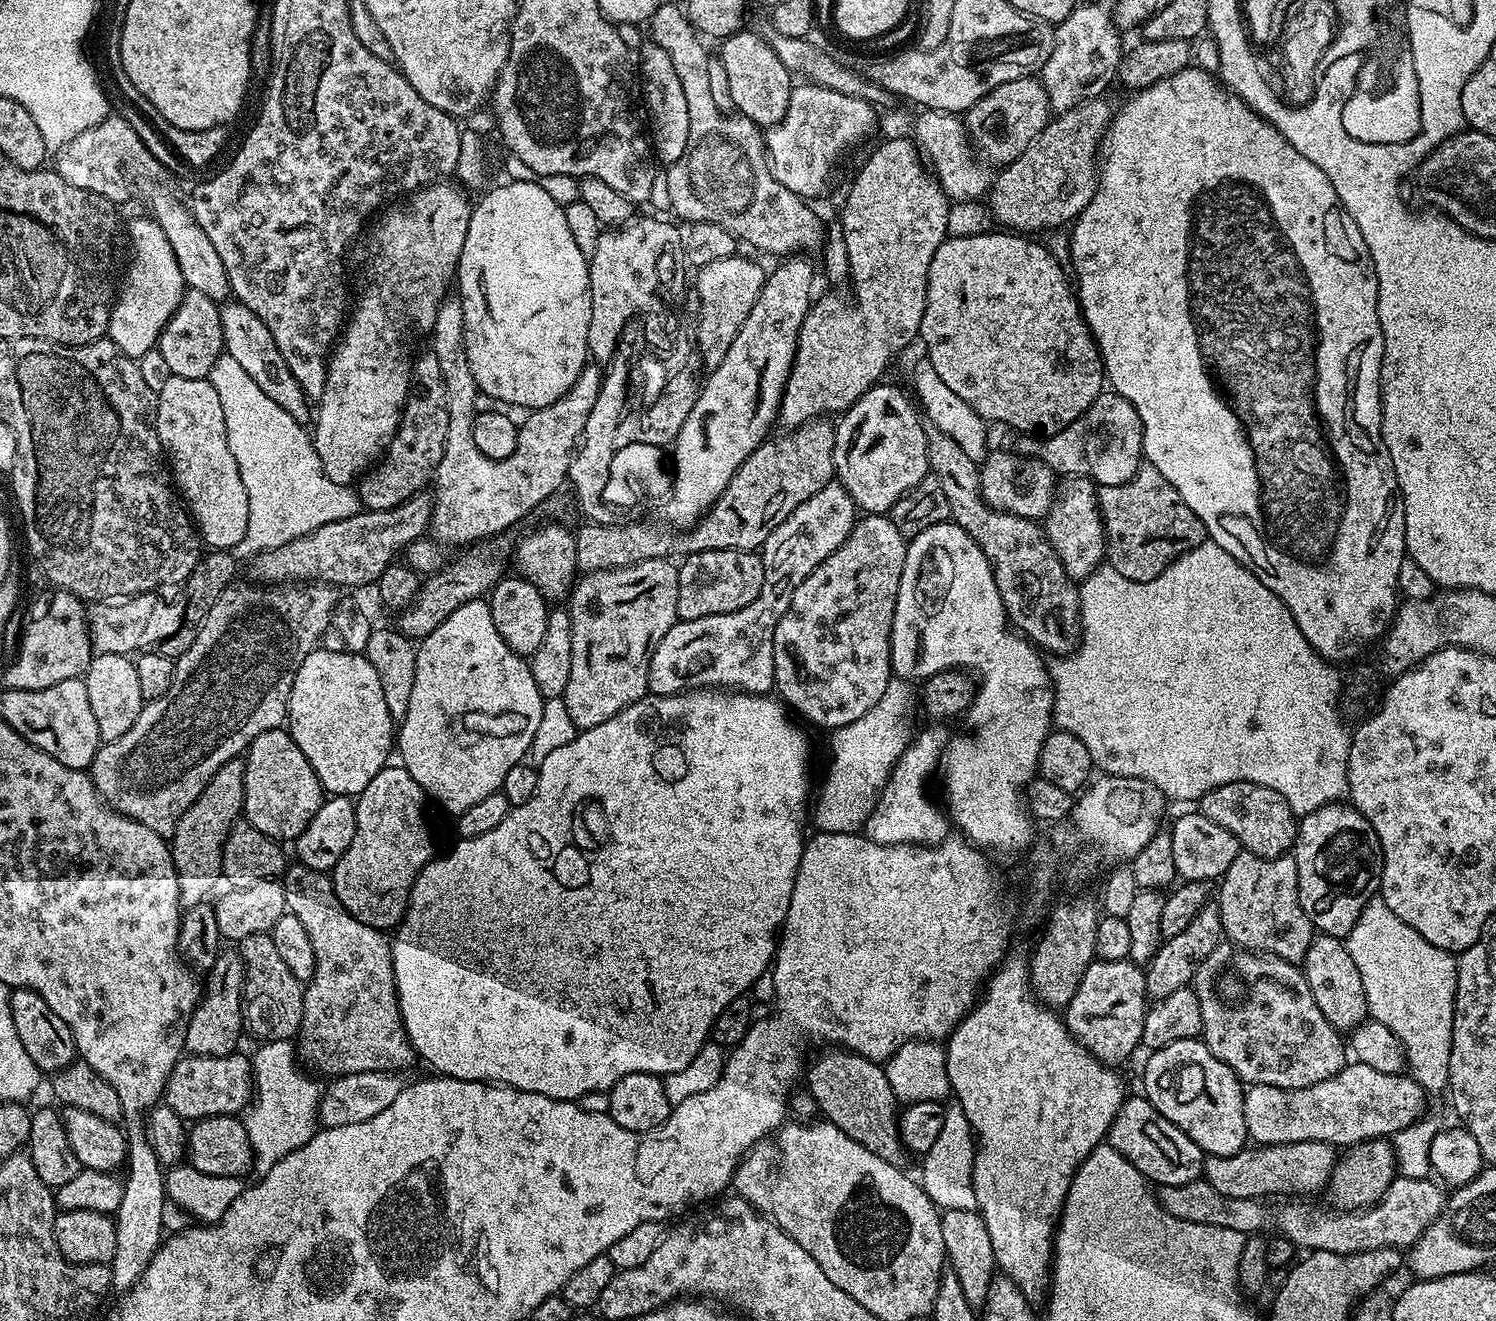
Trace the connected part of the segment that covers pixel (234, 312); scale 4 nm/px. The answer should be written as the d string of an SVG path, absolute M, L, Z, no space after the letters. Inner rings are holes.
M235 298L220 304L220 317L224 331L224 352L237 360L242 365L242 370L246 370L250 378L254 378L254 382L258 382L258 387L262 389L262 394L266 394L266 398L274 398L274 402L278 402L278 406L282 406L282 410L286 410L290 418L307 425L310 420L309 393L305 385L299 384L294 374L290 374L290 366L286 366L286 358L278 350L274 334L266 330L266 322L262 322L262 318L258 318L258 314L250 310L250 306L241 304Z

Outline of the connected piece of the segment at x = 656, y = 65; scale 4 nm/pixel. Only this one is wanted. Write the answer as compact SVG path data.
M645 42L644 45L640 48L640 56L638 52L638 76L639 79L642 81L642 88L644 84L644 96L642 92L642 104L648 107L648 116L646 112L646 124L647 127L650 129L650 143L654 149L654 156L657 161L661 165L667 166L673 164L674 162L678 162L678 158L682 158L682 154L686 150L686 138L690 138L690 113L688 111L688 107L686 107L686 94L682 90L682 82L678 78L677 72L674 70L674 65L670 62L670 54L666 54L666 50L662 50L662 46L658 46L657 44L651 42Z

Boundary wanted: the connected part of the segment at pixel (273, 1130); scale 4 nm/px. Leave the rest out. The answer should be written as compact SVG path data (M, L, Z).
M269 1040L259 1045L256 1056L251 1057L252 1074L254 1077L254 1095L243 1113L242 1119L254 1157L254 1168L257 1173L263 1174L277 1164L282 1158L286 1158L288 1152L293 1152L300 1148L318 1131L318 1113L320 1111L320 1101L322 1099L322 1088L319 1088L306 1073L305 1069L292 1061L292 1056L288 1051L293 1051L294 1044L292 1040Z

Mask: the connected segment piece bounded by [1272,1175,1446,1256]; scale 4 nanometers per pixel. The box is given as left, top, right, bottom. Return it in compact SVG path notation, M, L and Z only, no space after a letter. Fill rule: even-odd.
M1397 1175L1396 1179L1390 1182L1384 1197L1369 1208L1354 1212L1343 1210L1323 1212L1320 1208L1311 1208L1308 1202L1292 1202L1296 1204L1282 1205L1273 1214L1272 1220L1276 1223L1275 1231L1279 1235L1287 1236L1297 1249L1308 1252L1329 1252L1349 1256L1355 1252L1369 1252L1379 1248L1407 1250L1444 1211L1446 1192L1443 1190L1445 1191L1432 1178L1419 1180Z

